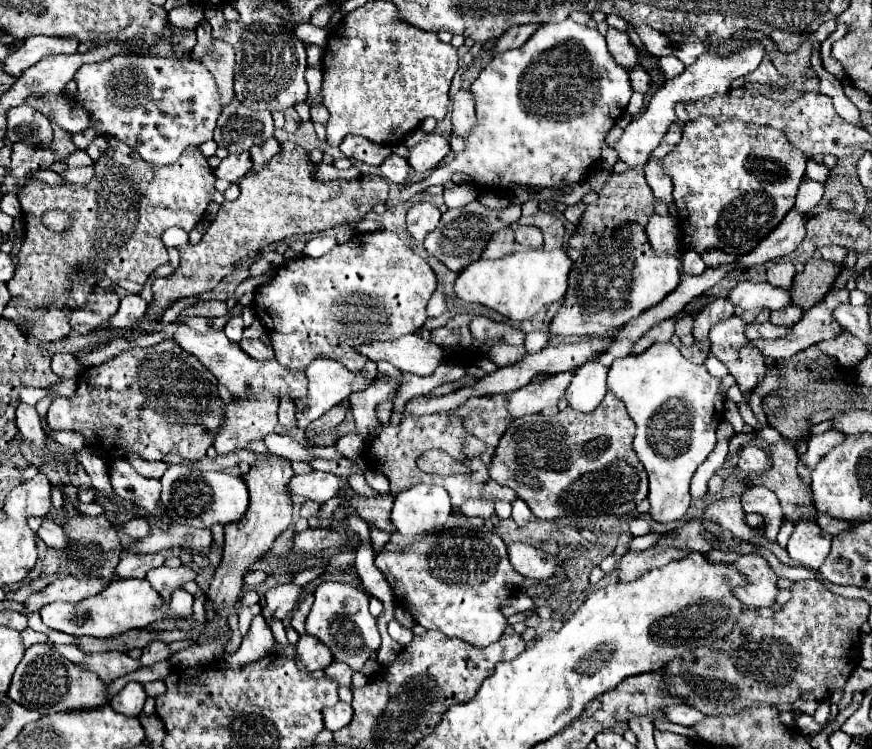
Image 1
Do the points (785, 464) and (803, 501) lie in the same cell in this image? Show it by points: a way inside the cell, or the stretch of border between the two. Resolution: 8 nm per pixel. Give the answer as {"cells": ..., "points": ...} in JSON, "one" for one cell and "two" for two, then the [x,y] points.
{"cells":"one","points":[[791,483]]}

